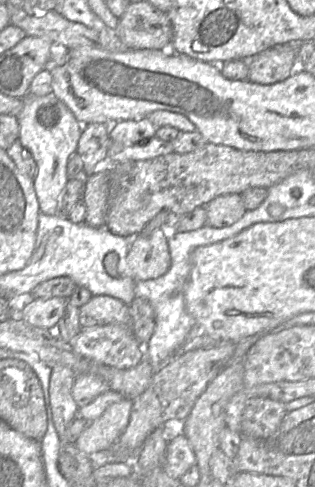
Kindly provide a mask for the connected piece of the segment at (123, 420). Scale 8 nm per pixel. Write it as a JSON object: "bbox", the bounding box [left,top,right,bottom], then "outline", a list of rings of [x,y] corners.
{"bbox":[75,398,133,454],"outline":[[[123,398],[111,404],[100,417],[87,423],[75,446],[86,454],[112,447],[128,426],[133,402]]]}

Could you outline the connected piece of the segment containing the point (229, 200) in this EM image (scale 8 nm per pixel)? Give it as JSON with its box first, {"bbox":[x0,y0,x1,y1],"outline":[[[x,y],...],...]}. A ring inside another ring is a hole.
{"bbox":[206,194,247,228],"outline":[[[225,194],[207,203],[206,224],[214,228],[230,226],[247,211],[240,194]]]}

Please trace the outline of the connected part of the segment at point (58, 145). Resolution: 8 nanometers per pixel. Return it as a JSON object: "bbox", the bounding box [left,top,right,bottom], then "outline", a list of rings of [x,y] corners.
{"bbox":[18,93,83,215],"outline":[[[53,93],[45,96],[28,95],[23,98],[24,107],[18,115],[19,137],[22,146],[32,154],[37,170],[33,187],[39,204],[39,212],[46,215],[58,213],[58,197],[67,177],[67,162],[76,152],[83,125],[71,110]]]}

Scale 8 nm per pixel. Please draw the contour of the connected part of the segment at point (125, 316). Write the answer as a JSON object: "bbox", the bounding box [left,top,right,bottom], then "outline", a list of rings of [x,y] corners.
{"bbox":[79,296,131,328],"outline":[[[92,296],[79,308],[79,323],[81,328],[108,324],[131,327],[129,305],[111,296]]]}

